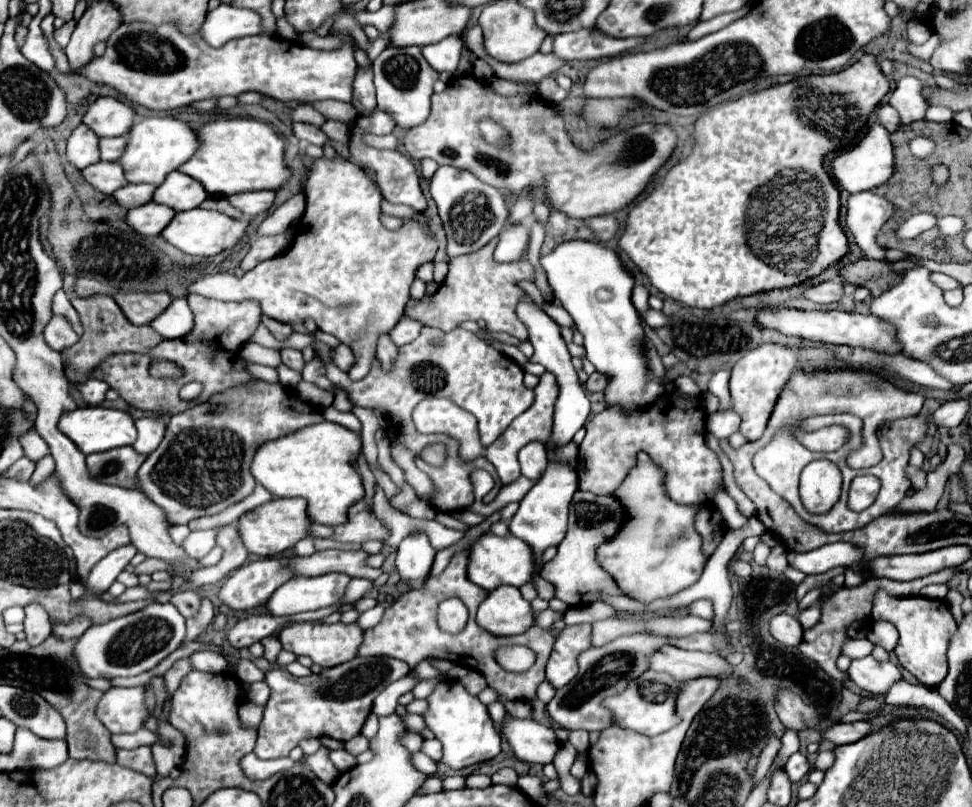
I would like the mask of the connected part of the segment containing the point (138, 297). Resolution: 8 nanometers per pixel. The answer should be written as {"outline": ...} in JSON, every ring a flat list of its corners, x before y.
{"outline":[[116,293,114,299,132,325,146,325,172,303,168,293]]}

